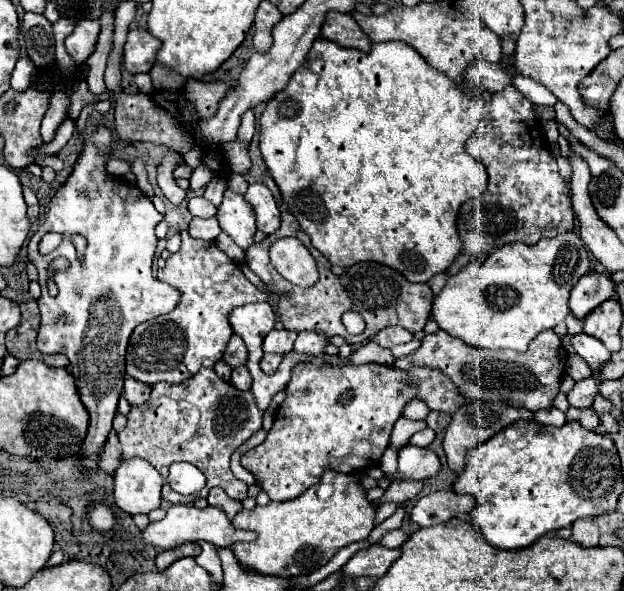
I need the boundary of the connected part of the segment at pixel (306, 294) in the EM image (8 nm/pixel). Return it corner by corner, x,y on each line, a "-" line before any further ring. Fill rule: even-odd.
282,212
282,226
280,226
280,230
274,232
274,234
270,234
270,236
266,236
264,242
252,244
246,250
246,264
252,268
252,272
258,274
262,278
262,282
270,290
274,290
274,292
282,290
282,292
288,294
288,298
286,296
280,298
280,304
278,304
278,316
284,322
284,328
294,330
294,332
316,330
316,332
324,332
324,334
330,334
330,336
340,334
340,336
346,338
348,344
362,344
368,338
372,338
374,334
378,334
382,328
394,326
394,324
400,324
402,328
406,328
410,332
418,332
418,330
424,328
424,324
426,324
426,320
430,316
432,300
434,300
434,294
432,294
432,290
430,290
428,284
412,284
412,282
406,282
406,278
402,274
398,274
396,270
392,270
388,266
376,264
376,262
360,262
360,264
354,264
342,276
336,276
330,270
330,262
322,254
318,254
318,250
314,248
314,250
310,250
310,254
314,256
314,260
318,264
320,284
314,284
310,288
294,286
294,284
290,284
286,278
282,278
276,272
276,268
270,264
270,258
268,258
270,246
276,240
286,238
286,236
298,238
304,246
310,246
310,238
300,228
298,220
290,212
-
346,310
356,310
356,312
360,312
364,316
366,330
360,336
350,336
346,332
346,328
342,326
340,316

